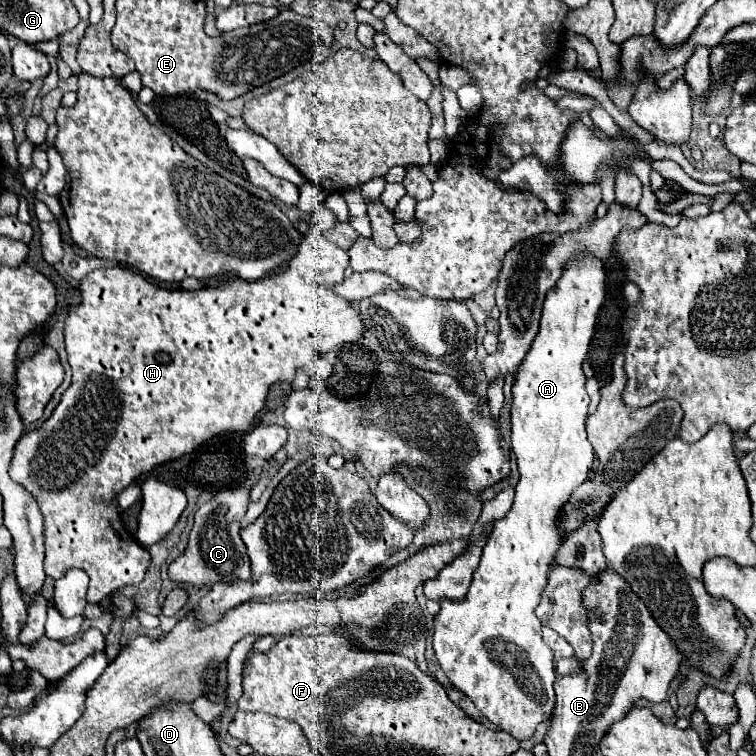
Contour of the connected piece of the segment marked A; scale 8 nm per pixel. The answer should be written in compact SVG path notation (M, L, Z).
M579 257L579 261L575 259L565 265L559 283L547 291L539 335L533 341L513 385L511 449L517 457L521 473L515 487L513 507L495 523L465 599L441 599L441 611L433 617L433 651L451 685L463 691L491 723L511 733L515 739L533 737L535 727L547 721L555 707L553 653L541 639L541 621L535 615L535 607L539 605L541 591L547 585L549 565L563 541L557 527L559 511L569 499L571 491L587 479L589 465L595 459L585 431L589 395L585 391L581 363L587 357L597 313L606 298L606 285L606 273L601 261L595 257Z

